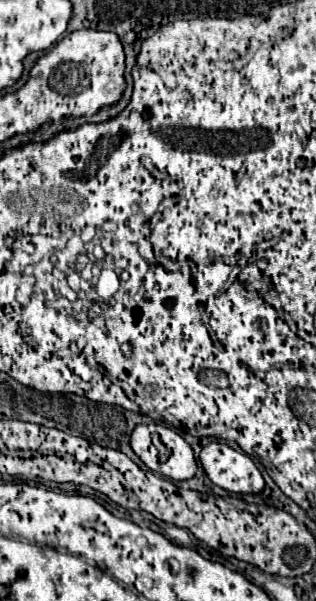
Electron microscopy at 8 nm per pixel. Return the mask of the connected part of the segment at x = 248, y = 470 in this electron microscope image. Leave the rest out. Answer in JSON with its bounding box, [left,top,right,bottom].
[200,443,264,493]

